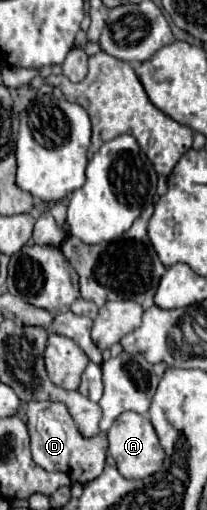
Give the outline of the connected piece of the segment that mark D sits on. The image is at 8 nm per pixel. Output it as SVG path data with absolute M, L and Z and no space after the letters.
M29 402L25 412L27 412L27 426L31 436L31 454L41 468L45 468L47 472L53 472L53 470L65 472L73 482L79 482L79 484L91 482L103 472L105 452L107 452L105 434L85 438L77 430L71 414L61 402Z

